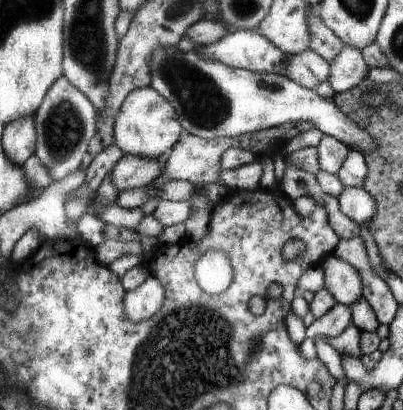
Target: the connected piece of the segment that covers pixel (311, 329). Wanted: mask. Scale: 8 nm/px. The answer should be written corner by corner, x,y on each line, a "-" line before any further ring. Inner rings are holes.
336,302
330,310
324,312
324,316
318,316
310,322
310,326
306,328
306,338
314,340
314,336
326,336
328,340
332,340
338,334
338,330
342,326
348,326
350,322
352,322
350,306

